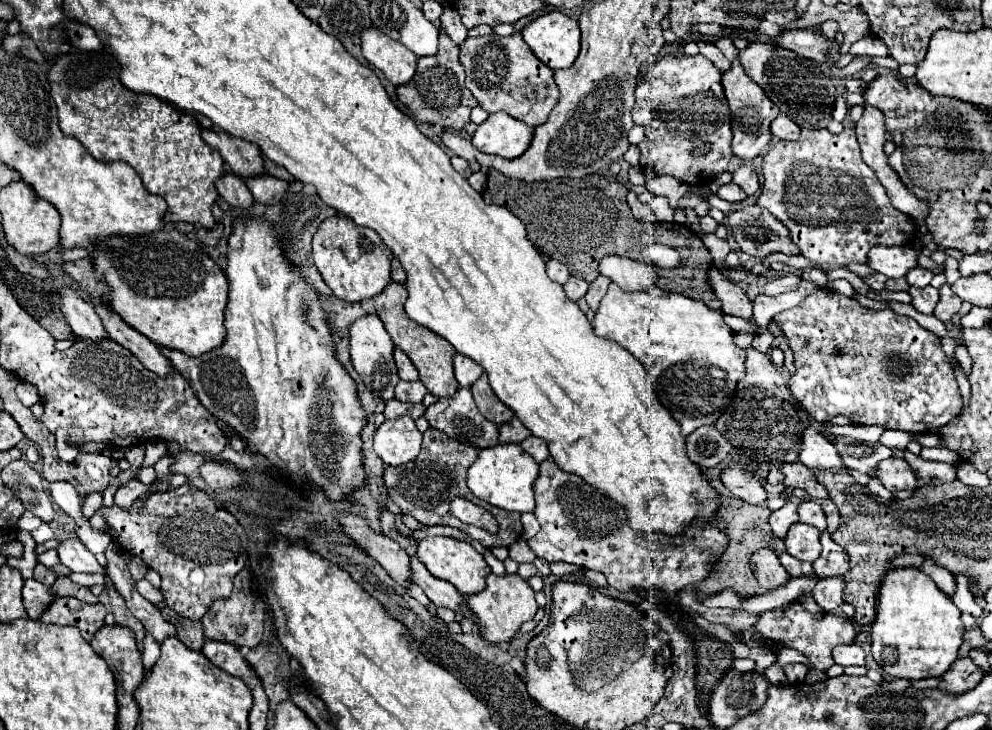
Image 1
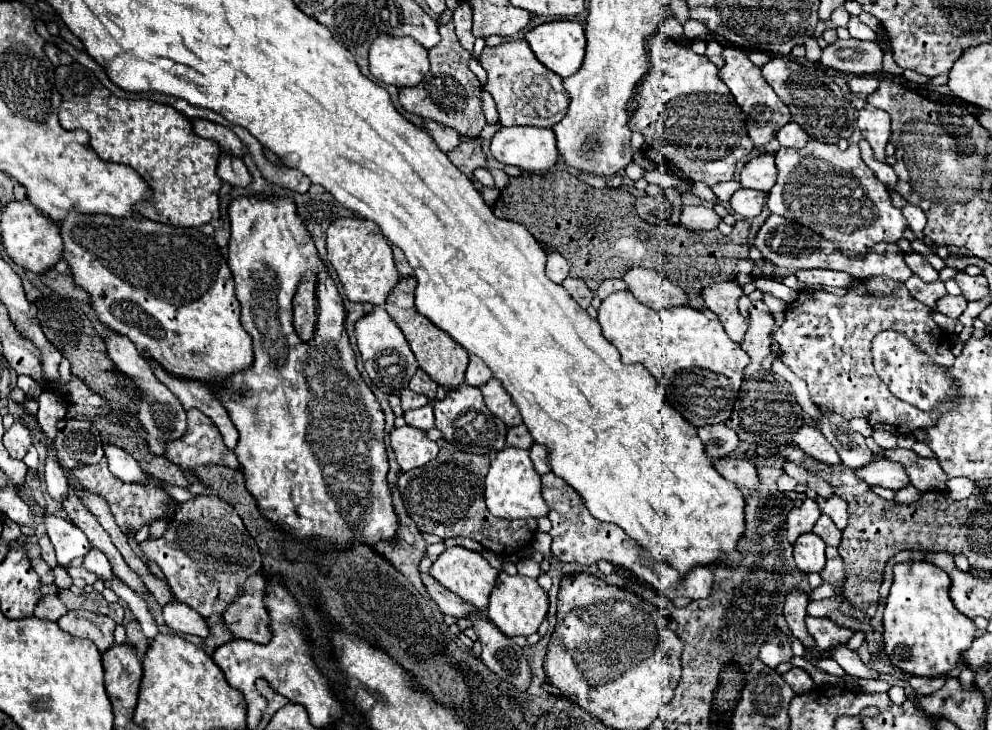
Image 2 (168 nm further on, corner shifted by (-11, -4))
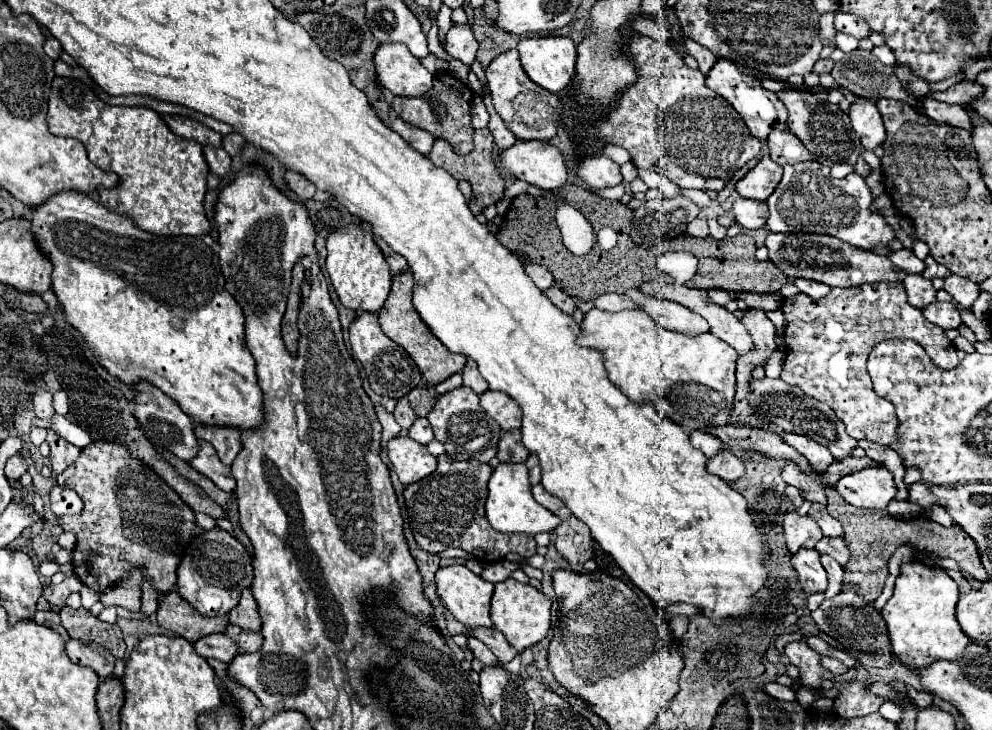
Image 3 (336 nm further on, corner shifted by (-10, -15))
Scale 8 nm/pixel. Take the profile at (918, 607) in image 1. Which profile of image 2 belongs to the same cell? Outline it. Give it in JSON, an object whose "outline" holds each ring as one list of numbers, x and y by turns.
{"outline":[[912,561,912,563,898,563,894,565,894,583,888,593,884,605,884,651,888,653,894,667,904,673,918,675,918,677,940,677,950,673,962,659,962,651,966,651,976,633,976,625,966,615,958,613,954,603,948,597,950,577,936,565,928,561]]}

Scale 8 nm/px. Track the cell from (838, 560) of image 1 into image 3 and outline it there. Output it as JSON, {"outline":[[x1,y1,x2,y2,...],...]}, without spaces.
{"outline":[[821,554,821,564,829,574,829,588,825,590,825,598,831,598,841,592,843,588,843,566,839,566,831,556]]}

